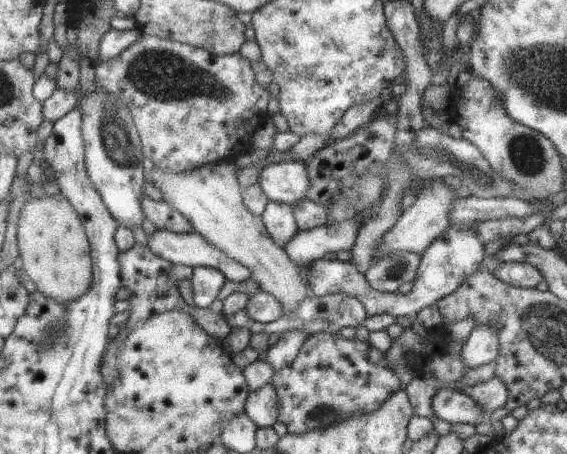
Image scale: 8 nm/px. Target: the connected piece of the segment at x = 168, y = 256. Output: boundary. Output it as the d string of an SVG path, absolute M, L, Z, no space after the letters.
M155 228L150 236L147 236L147 247L159 257L171 262L171 264L181 264L182 266L209 266L216 268L223 275L225 280L232 282L242 282L248 280L250 271L229 256L226 256L221 250L206 242L198 233L190 232L172 232L168 229Z

